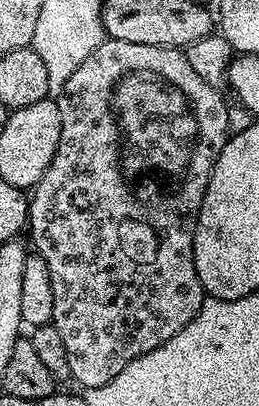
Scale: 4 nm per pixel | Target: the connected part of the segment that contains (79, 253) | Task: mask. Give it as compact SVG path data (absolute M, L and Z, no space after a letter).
M106 38L95 50L95 54L86 58L79 70L75 70L75 74L67 78L61 95L56 97L61 119L59 146L55 150L55 158L51 158L51 166L47 166L43 178L29 196L27 236L31 244L33 239L32 247L36 255L41 256L43 262L47 262L47 270L51 270L51 290L55 294L51 323L55 330L59 330L59 338L63 338L70 377L74 381L77 379L82 389L107 386L107 382L111 382L111 378L115 378L115 374L119 374L119 370L123 370L127 362L166 344L175 334L179 334L179 330L183 330L183 326L187 326L187 322L191 322L191 318L195 318L195 314L199 314L207 298L205 287L199 282L195 270L193 235L213 167L225 141L231 135L227 126L229 104L221 94L218 89L203 82L203 78L199 78L195 70L191 70L191 62L187 62L184 51L180 48L143 46L139 42Z

